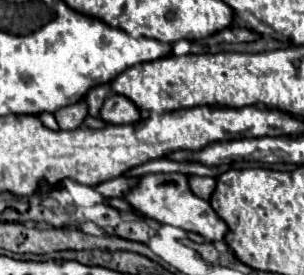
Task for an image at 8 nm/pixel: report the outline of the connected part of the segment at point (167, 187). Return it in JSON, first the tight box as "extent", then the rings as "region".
{"extent":[124,173,226,241],"region":[[[184,173],[142,175],[142,177],[138,177],[138,185],[134,185],[134,189],[130,189],[130,193],[126,193],[124,199],[130,203],[130,207],[136,213],[140,213],[148,219],[154,219],[154,221],[166,223],[166,225],[174,225],[184,231],[194,231],[208,241],[222,241],[224,239],[224,233],[226,233],[224,221],[220,221],[216,217],[216,213],[208,201],[200,199],[198,195],[194,195],[190,191],[188,175],[184,175]]]}

